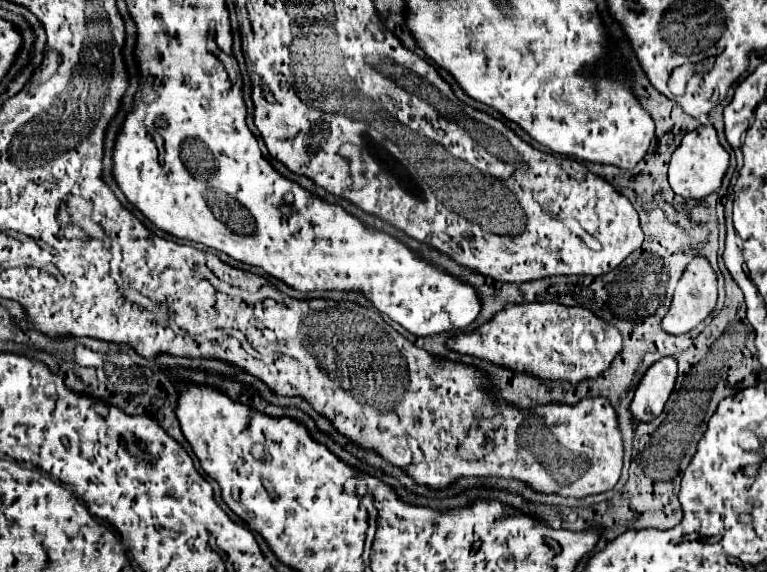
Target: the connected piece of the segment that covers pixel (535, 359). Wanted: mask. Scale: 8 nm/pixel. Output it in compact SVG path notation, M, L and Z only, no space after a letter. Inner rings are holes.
M532 303L532 305L508 305L494 321L488 321L474 333L462 333L448 341L448 347L488 359L492 363L504 365L512 371L530 371L542 379L564 379L578 383L582 379L598 377L606 371L612 359L622 349L622 335L618 329L604 319L596 317L584 307L566 307L558 303ZM590 331L596 339L594 351L580 351L578 337Z

